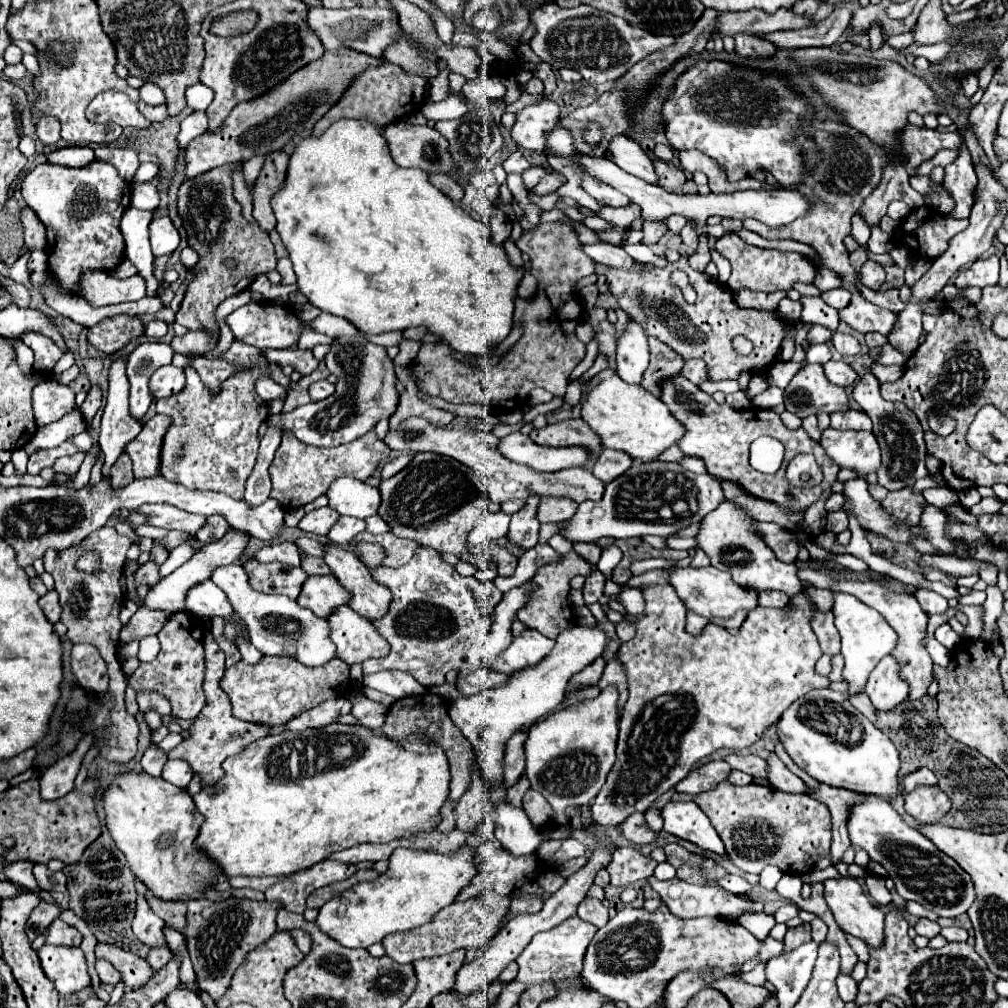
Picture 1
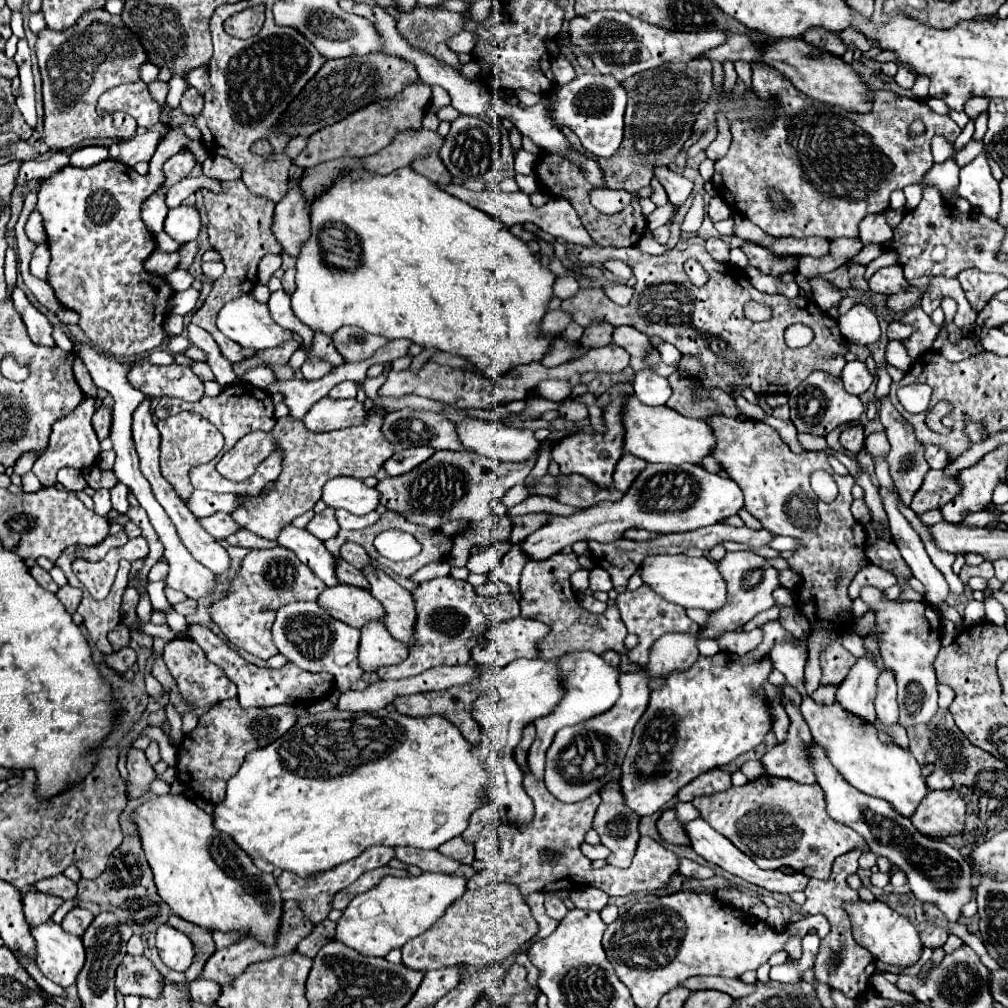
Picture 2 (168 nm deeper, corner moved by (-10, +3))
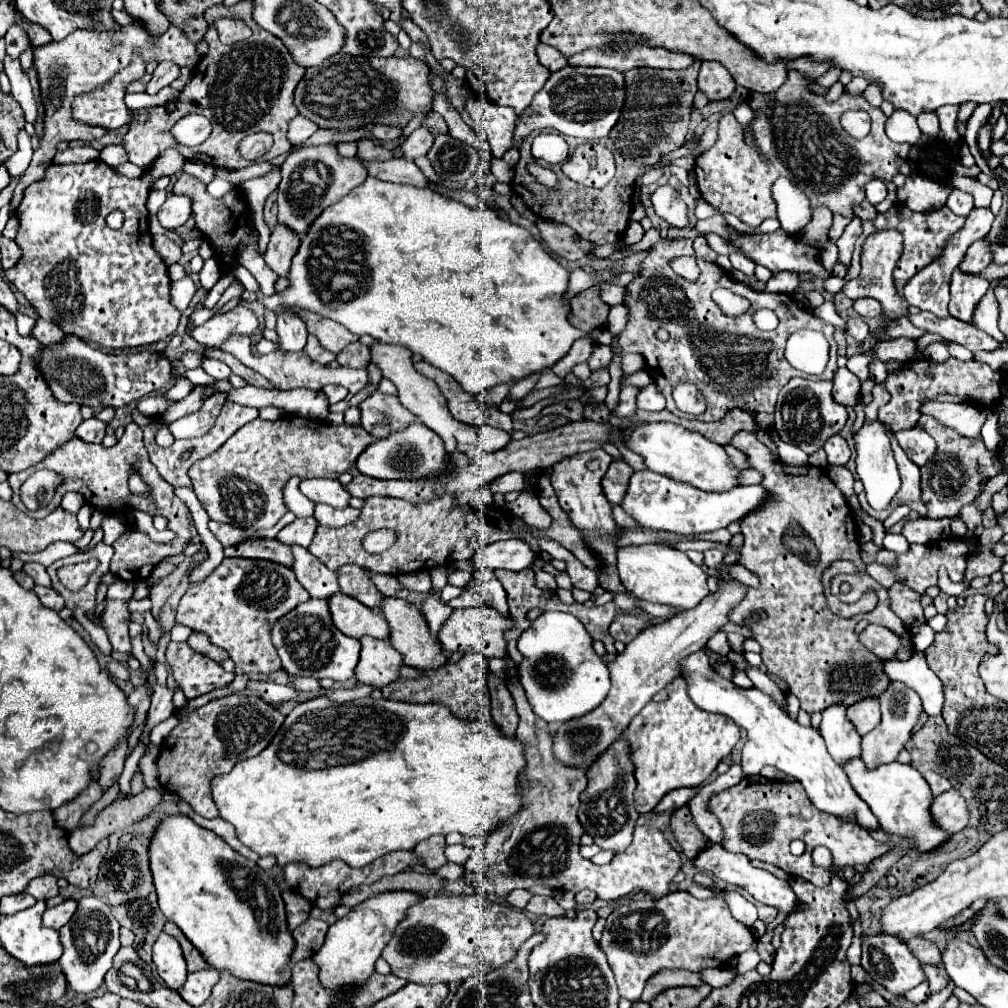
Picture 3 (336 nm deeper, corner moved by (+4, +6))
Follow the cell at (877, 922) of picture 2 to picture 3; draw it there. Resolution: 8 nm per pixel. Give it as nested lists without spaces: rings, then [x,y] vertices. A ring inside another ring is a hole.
[[[884,936],[862,938],[862,968],[876,984],[884,986],[894,996],[904,996],[914,986],[926,982],[922,964],[918,962],[918,958],[914,958],[914,954],[910,954],[906,944],[898,942],[898,938],[884,938]]]

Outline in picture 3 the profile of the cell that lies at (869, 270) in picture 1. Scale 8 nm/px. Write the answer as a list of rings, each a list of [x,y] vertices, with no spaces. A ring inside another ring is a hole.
[[[880,230],[880,232],[870,234],[862,244],[862,254],[860,254],[862,272],[860,272],[860,276],[856,280],[850,280],[850,282],[844,284],[844,294],[846,296],[850,296],[850,298],[868,296],[868,298],[874,298],[882,304],[884,324],[880,324],[874,332],[870,332],[870,336],[874,340],[884,338],[884,332],[886,332],[886,328],[892,320],[898,320],[898,318],[908,314],[908,302],[898,296],[898,292],[894,288],[894,280],[892,280],[892,270],[894,270],[894,266],[900,258],[900,254],[902,254],[902,234],[898,230]]]

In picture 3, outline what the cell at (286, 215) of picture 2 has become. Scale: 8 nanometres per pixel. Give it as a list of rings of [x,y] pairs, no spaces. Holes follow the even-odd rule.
[[[276,226],[270,236],[264,260],[278,276],[286,278],[290,272],[290,260],[298,252],[298,246],[300,246],[300,240],[292,230]]]

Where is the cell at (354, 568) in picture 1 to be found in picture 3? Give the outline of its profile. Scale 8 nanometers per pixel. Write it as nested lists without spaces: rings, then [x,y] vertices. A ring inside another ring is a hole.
[[[384,598],[382,602],[382,616],[390,626],[390,644],[404,656],[404,664],[418,670],[436,670],[448,662],[448,654],[442,644],[432,636],[428,622],[420,608],[410,604],[408,600],[400,598]]]

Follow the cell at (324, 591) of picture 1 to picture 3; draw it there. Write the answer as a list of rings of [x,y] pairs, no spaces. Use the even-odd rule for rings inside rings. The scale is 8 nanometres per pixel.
[[[340,594],[338,598],[330,598],[328,606],[332,612],[334,626],[342,634],[356,638],[356,640],[364,636],[372,636],[378,640],[390,638],[390,628],[384,616],[374,614],[374,610],[370,610],[368,606],[362,606],[356,598]]]

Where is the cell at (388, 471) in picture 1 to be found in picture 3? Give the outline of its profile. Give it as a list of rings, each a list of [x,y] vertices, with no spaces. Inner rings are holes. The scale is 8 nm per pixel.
[[[410,424],[386,438],[370,442],[370,446],[356,458],[356,468],[360,474],[380,480],[420,480],[420,478],[440,478],[450,468],[450,454],[444,448],[442,438],[426,428],[424,424]]]

